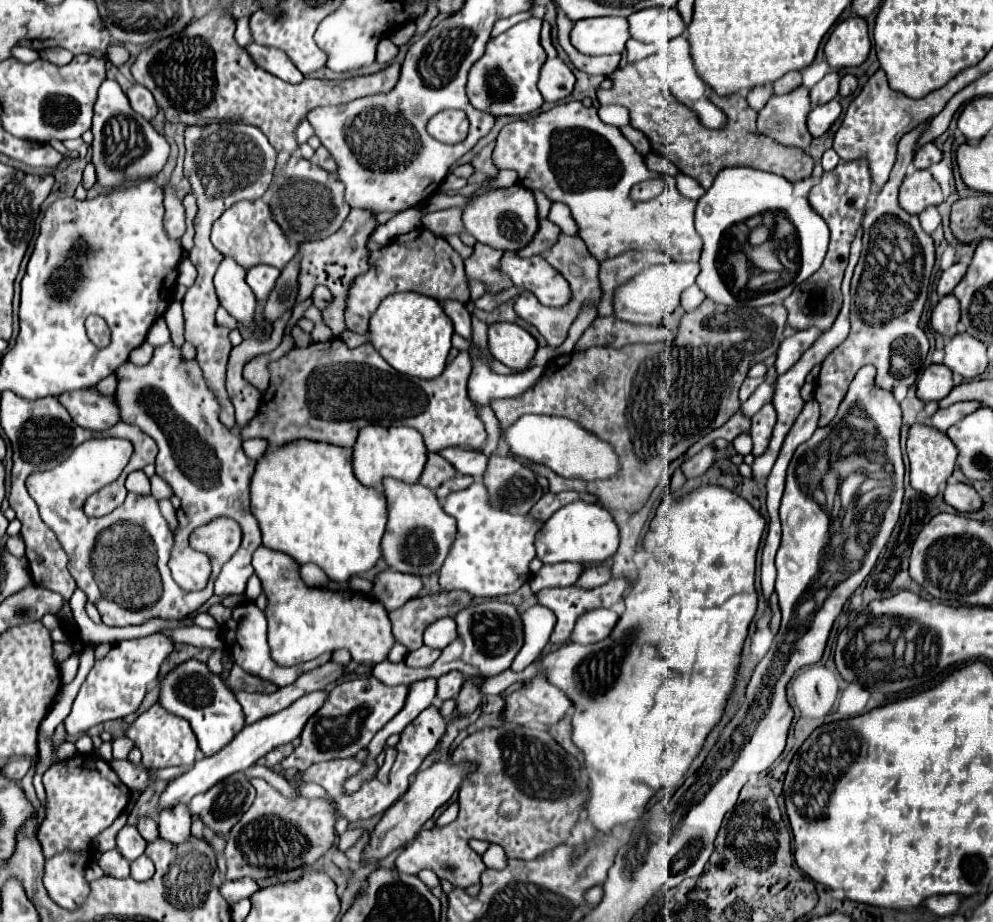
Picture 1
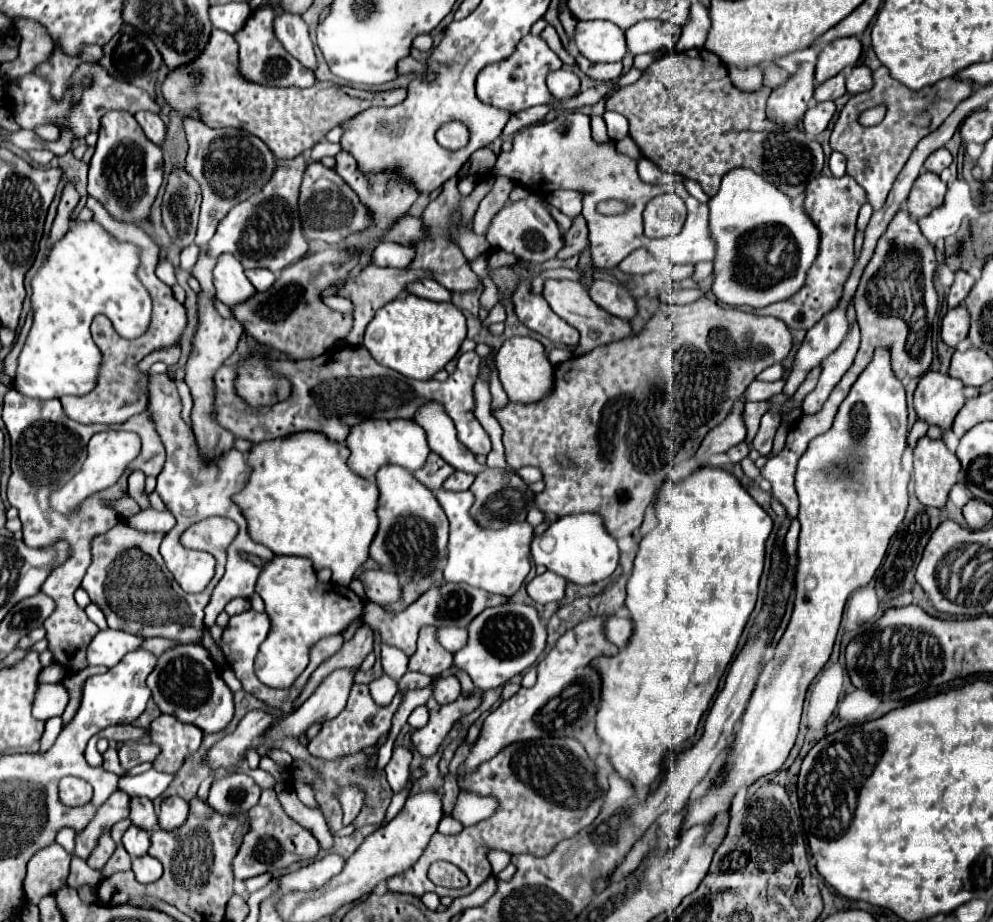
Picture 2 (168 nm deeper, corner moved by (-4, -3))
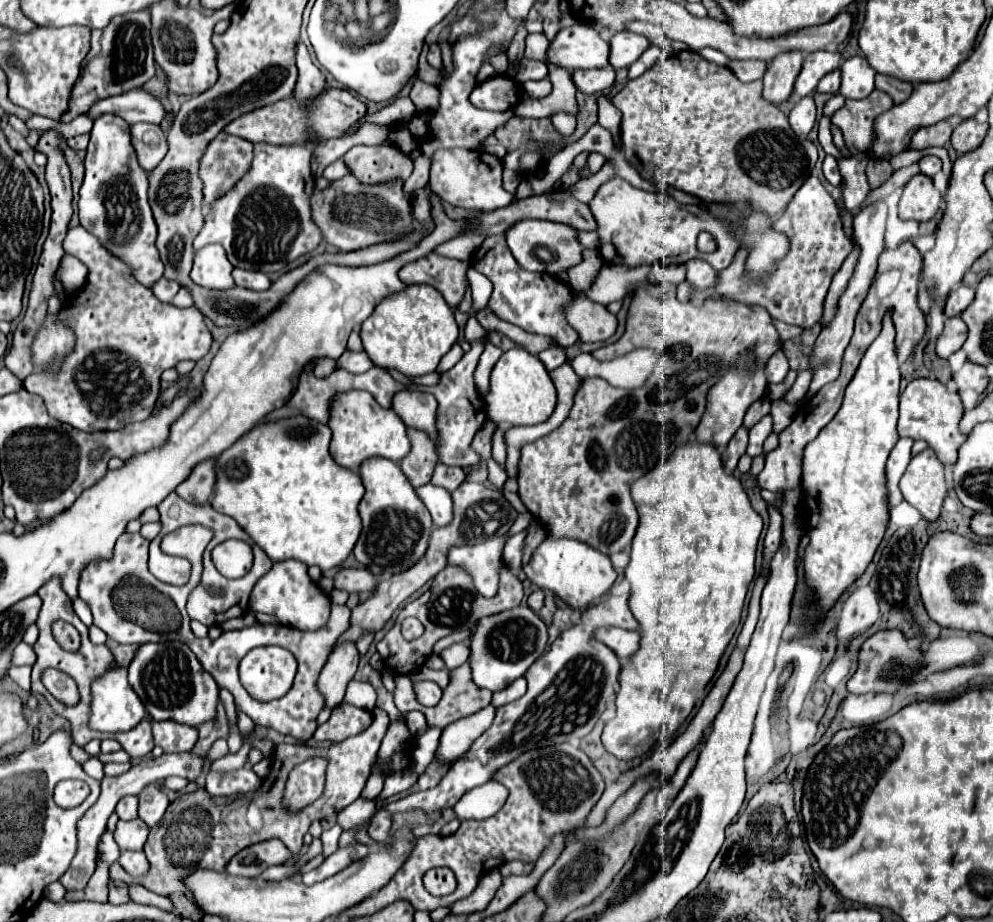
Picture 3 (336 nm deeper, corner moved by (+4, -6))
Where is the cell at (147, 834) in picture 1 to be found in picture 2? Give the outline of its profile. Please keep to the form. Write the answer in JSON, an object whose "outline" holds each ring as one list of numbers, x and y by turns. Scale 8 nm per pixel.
{"outline":[[135,796,135,798,131,798,129,808,131,808,129,818,135,826,141,826,143,830,151,830,153,826,157,826,157,814,155,814,153,802,149,798]]}

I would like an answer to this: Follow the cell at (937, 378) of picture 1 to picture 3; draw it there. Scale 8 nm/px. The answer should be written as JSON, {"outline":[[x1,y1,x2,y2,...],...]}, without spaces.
{"outline":[[913,379,901,393,897,431,901,437,927,441,929,447,937,453,941,463,953,463,957,459,957,449,961,441,965,441,965,435,959,431,961,413,963,405,959,395,947,389,947,385,943,385,937,379]]}

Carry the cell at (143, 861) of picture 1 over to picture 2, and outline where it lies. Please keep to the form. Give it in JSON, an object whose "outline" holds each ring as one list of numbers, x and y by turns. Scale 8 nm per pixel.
{"outline":[[139,856,139,858,133,858,133,864,131,864,131,870,135,874,135,878,143,884,149,884,149,882,155,882,161,878,163,874,163,866,157,858,153,856]]}

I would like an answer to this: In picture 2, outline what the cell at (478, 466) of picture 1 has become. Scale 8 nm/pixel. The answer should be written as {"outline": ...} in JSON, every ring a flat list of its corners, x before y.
{"outline":[[427,402,421,406,413,420,425,430,431,452,439,454,455,470,469,474,479,474,483,470,475,456,457,440,453,420,445,414,445,408,439,402]]}

